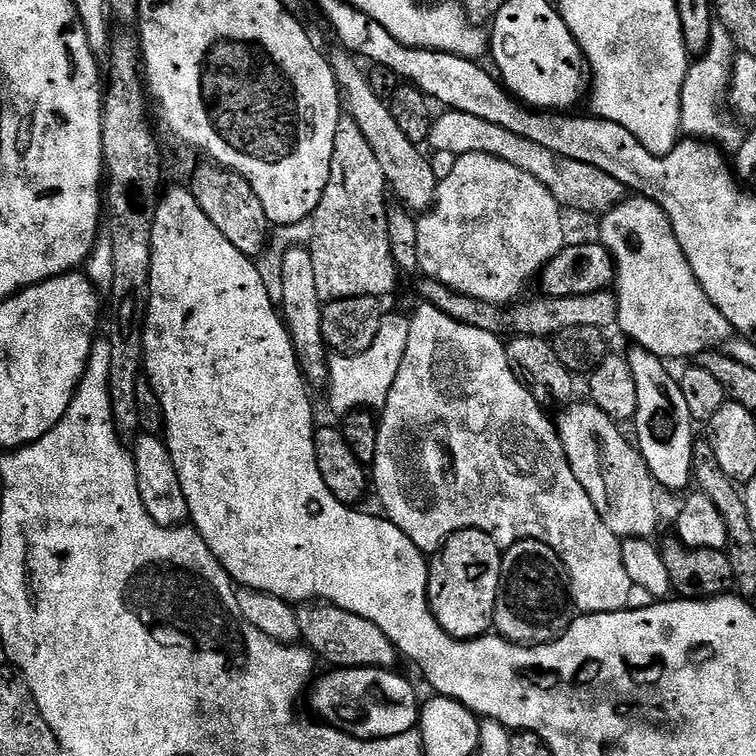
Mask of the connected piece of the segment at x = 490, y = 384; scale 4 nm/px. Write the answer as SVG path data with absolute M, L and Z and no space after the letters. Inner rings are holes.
M421 303L419 307L416 313L411 313L406 352L378 416L378 454L374 454L374 462L370 466L370 480L374 485L374 492L376 488L381 506L384 507L383 515L425 554L434 554L448 537L467 528L477 528L490 534L490 538L494 538L494 542L502 550L519 540L546 542L546 546L555 550L566 566L568 577L572 580L572 602L581 613L618 612L627 609L632 583L630 574L626 574L626 566L622 566L621 537L615 536L606 522L602 522L598 510L594 510L594 502L590 502L590 494L586 494L586 490L582 490L582 482L574 478L574 470L570 470L570 462L566 458L566 450L562 450L555 423L544 413L547 411L534 399L530 390L526 390L526 386L522 386L522 382L518 382L518 378L510 370L505 341L497 333L478 330L450 318L433 304Z

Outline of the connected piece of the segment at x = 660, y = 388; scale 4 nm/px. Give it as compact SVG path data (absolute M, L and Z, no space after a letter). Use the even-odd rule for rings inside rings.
M629 347L626 359L630 366L630 374L634 374L634 387L638 390L638 410L634 427L636 427L635 443L640 449L640 456L646 462L653 480L661 489L669 488L672 492L680 492L689 483L693 483L692 446L694 421L686 406L686 398L682 395L682 386L667 363L660 357L650 354L645 348Z

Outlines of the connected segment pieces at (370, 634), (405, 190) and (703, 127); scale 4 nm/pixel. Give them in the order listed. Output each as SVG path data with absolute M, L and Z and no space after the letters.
M305 602L296 608L300 640L321 661L329 660L329 665L336 668L391 668L397 667L398 653L396 647L374 626L374 622L366 622L366 618L358 618L358 614L350 614L350 610L342 610L333 604L323 602Z
M336 50L336 53L331 53L330 63L336 75L336 84L340 88L343 107L347 115L352 116L354 122L358 122L362 138L370 142L370 150L374 150L374 155L378 157L378 166L382 166L384 183L390 189L391 195L393 192L399 203L416 214L431 208L436 201L438 172L432 169L431 162L420 153L421 145L402 134L402 126L398 126L385 97L379 96L371 88L365 69L356 65L358 60L353 53Z
M713 21L708 46L697 59L689 65L684 79L683 93L680 95L680 125L683 133L695 139L713 143L725 155L734 156L742 148L747 131L734 124L722 112L722 98L727 95L732 81L732 68L738 49L732 35L724 23Z

